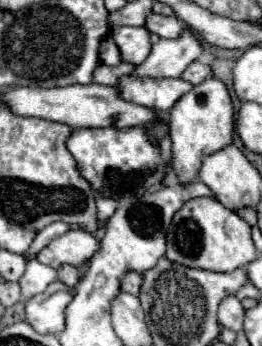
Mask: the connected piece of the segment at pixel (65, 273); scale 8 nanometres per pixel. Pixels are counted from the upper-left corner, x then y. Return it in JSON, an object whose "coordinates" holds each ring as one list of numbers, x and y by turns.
{"coordinates":[[71,264,61,266,61,268,57,270,57,274,59,274,59,280,61,280,63,284,67,284,69,288,73,288,73,286,77,284,77,280,79,280,79,270,77,270,75,266,71,266]]}

